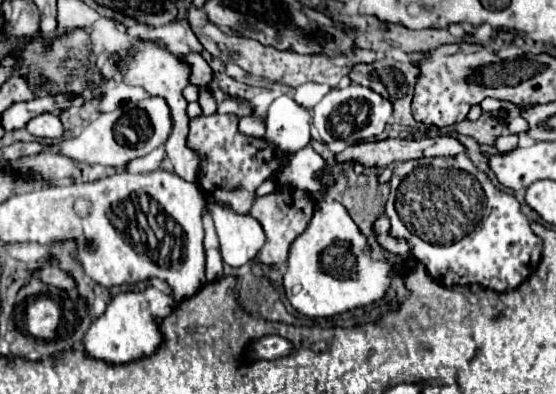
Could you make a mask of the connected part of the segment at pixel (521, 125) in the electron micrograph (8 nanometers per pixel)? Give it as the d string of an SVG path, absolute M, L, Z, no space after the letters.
M510 115L510 119L506 121L508 123L508 131L514 133L514 135L520 135L520 133L526 133L530 127L528 123L520 117L520 115Z

